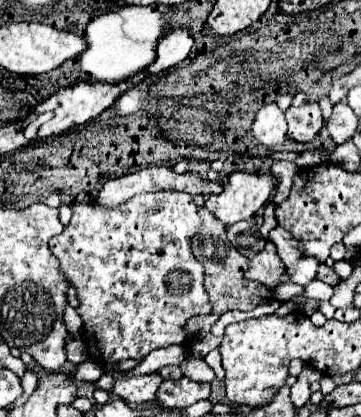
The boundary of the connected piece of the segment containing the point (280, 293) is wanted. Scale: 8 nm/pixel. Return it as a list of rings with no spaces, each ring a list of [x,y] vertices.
[[[284,283],[284,285],[278,285],[274,289],[274,299],[278,301],[288,301],[296,295],[302,295],[304,293],[304,287],[302,285],[294,285],[294,283]]]

